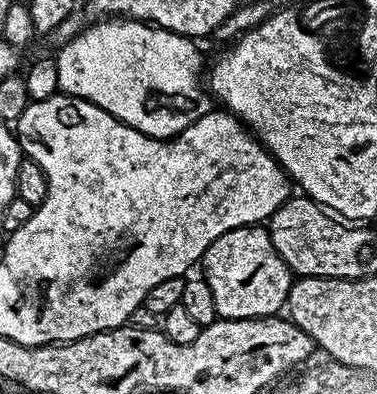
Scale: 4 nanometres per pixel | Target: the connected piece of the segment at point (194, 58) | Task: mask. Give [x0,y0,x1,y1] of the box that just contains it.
[55,18,211,140]

